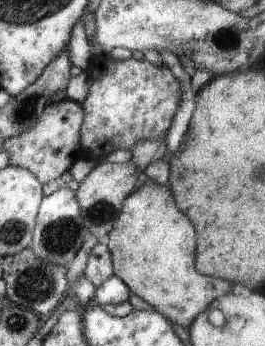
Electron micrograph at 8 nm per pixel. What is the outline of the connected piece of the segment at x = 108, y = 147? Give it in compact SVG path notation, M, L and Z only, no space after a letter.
M110 55L94 56L86 73L91 81L88 94L80 99L84 109L80 141L82 157L102 161L117 150L131 150L139 141L165 141L182 101L181 82L165 63L138 61L134 57L116 61Z

